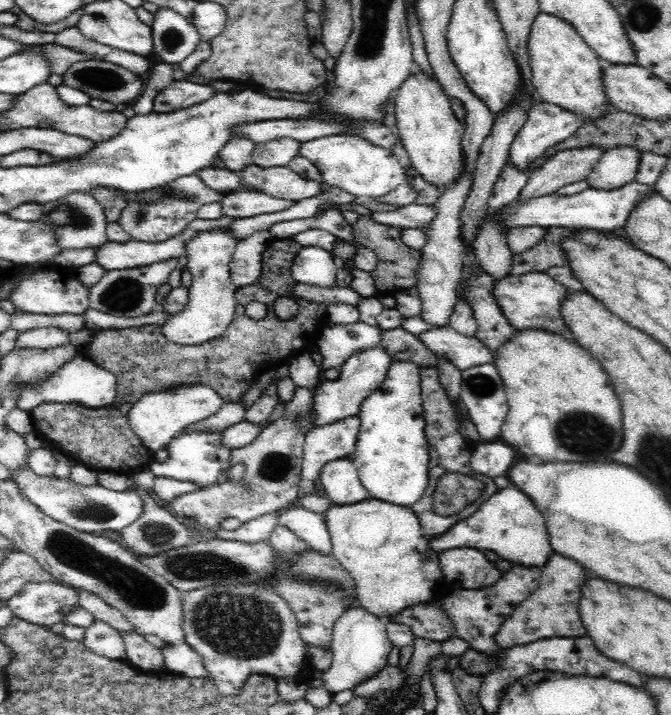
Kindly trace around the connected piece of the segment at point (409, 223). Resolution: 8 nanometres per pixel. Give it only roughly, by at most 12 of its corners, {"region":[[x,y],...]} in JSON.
{"region":[[410,204],[370,218],[388,226],[423,228],[436,218],[435,206]]}

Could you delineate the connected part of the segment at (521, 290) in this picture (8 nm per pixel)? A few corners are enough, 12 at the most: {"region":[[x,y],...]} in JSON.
{"region":[[546,273],[494,282],[515,330],[576,342],[560,306],[570,290]]}

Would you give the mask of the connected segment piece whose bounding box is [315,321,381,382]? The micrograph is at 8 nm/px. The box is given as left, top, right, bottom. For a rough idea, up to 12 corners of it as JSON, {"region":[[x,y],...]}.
{"region":[[365,322],[326,324],[317,334],[319,382],[352,354],[381,344]]}

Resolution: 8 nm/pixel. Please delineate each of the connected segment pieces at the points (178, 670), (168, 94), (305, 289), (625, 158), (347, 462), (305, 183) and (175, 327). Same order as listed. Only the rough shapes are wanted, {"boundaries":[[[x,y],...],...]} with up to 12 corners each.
{"boundaries":[[[185,641],[161,648],[168,672],[209,676],[202,655]],[[172,81],[154,98],[154,112],[176,112],[216,94],[203,81]],[[296,283],[291,294],[306,302],[343,302],[356,307],[361,296],[351,287]],[[632,146],[604,151],[588,186],[610,190],[634,180],[641,154]],[[348,457],[331,460],[319,472],[323,495],[332,504],[371,498]],[[249,165],[242,185],[278,200],[317,196],[322,183],[286,166]],[[228,227],[186,242],[188,304],[162,324],[180,346],[220,336],[236,310]]]}

